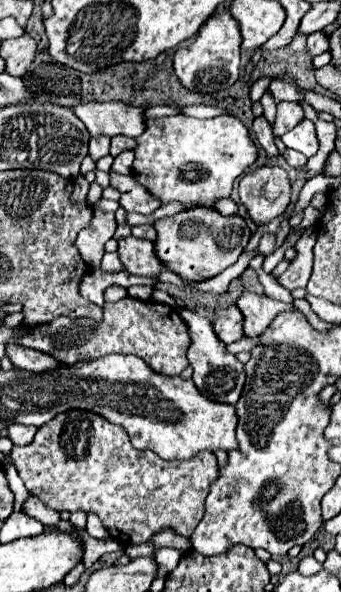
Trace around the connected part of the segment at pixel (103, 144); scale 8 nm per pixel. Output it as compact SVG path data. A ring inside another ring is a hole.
M91 137L89 141L89 155L93 161L109 155L109 137Z

